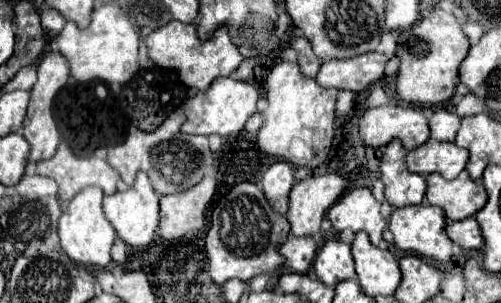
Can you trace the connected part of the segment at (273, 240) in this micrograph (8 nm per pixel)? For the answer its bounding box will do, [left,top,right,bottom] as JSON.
[205,181,291,285]

